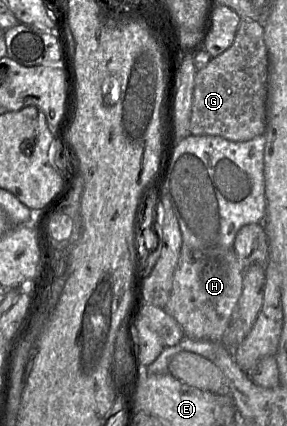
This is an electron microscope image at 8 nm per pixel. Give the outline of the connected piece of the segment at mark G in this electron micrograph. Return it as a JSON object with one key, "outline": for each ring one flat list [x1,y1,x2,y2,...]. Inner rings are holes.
{"outline":[[241,20,233,44,196,73,191,134,220,136,234,142,249,141,265,134,268,65,263,24]]}

